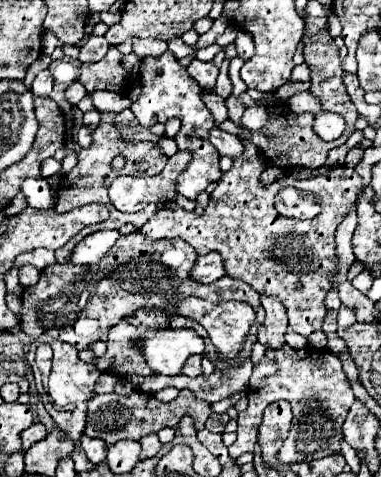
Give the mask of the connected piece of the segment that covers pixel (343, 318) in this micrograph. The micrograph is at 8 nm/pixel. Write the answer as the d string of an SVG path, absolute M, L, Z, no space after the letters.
M341 303L337 315L337 323L338 325L341 325L342 328L347 328L349 325L353 325L353 323L356 323L355 311L353 311L351 307L347 307L347 305Z

